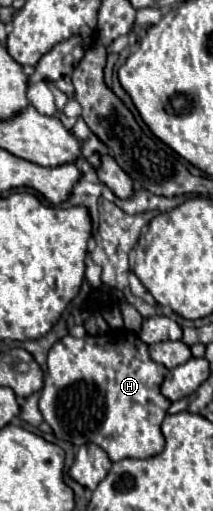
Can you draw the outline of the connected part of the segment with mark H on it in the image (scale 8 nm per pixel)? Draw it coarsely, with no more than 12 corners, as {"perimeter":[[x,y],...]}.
{"perimeter":[[64,336],[40,412],[112,462],[164,450],[168,370],[126,336]]}

